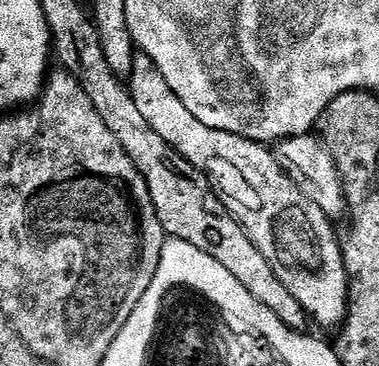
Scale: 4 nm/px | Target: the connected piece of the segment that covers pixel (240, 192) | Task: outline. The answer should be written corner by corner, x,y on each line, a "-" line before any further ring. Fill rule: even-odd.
139,54
133,63
133,73
127,78
128,90
132,94
136,106
142,112
143,118
147,118
148,124
163,138
163,142
167,142
176,150
183,158
187,158
187,162
191,162
199,171
209,179
209,185
213,187
213,191
223,202
223,206
227,206
227,210
234,216
241,225
245,227
245,233
251,238
251,242
255,242
255,246
259,250
259,254
263,254
263,258
267,258
267,262
271,262
271,266
275,270
275,274
279,278
279,282
283,282
283,286
287,286
287,290
291,290
291,294
295,294
295,302
299,302
299,306
303,306
303,310
309,316
310,321
314,325
318,324
321,328
340,329
345,322
345,315
349,313
349,275
347,274
347,266
345,265
345,255
341,249
341,240
339,232
333,229
334,221
323,210
319,210
319,206
315,206
315,202
311,202
307,198
307,194
303,194
303,190
299,190
299,186
295,186
295,182
291,182
291,178
279,166
276,155
266,145
257,144
254,140
248,140
242,136
236,136
230,132
223,130
215,130
211,126
203,126
203,122
199,122
199,118
195,118
195,114
191,114
191,110
187,110
187,106
183,106
183,102
179,102
179,94
175,94
175,90
171,90
171,86
167,86
167,81
163,79
163,74
159,74
159,66
155,66
155,62
151,57

